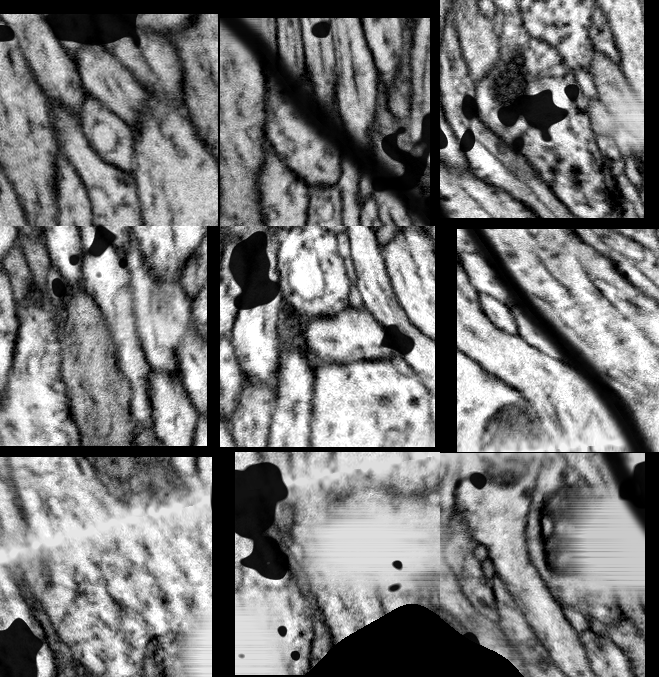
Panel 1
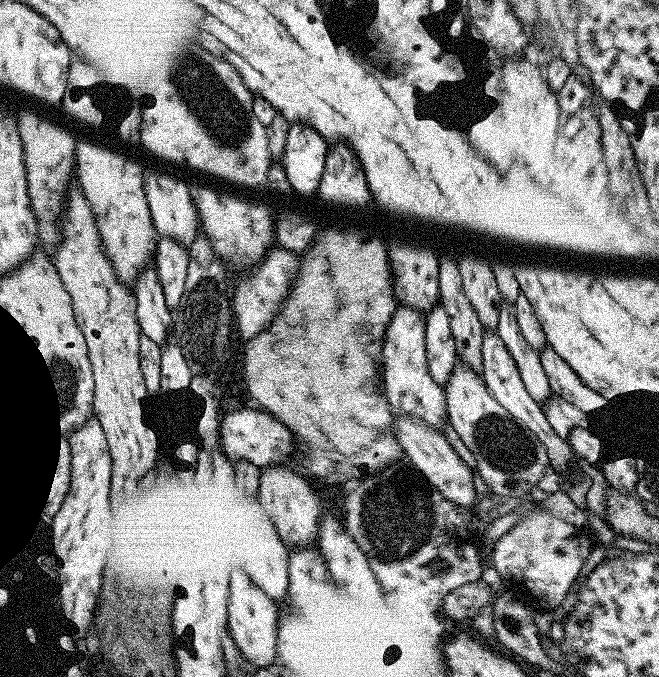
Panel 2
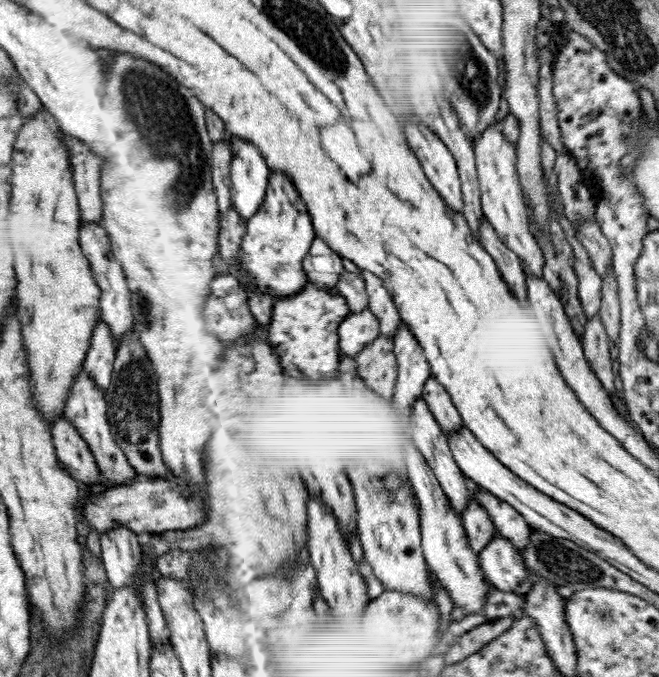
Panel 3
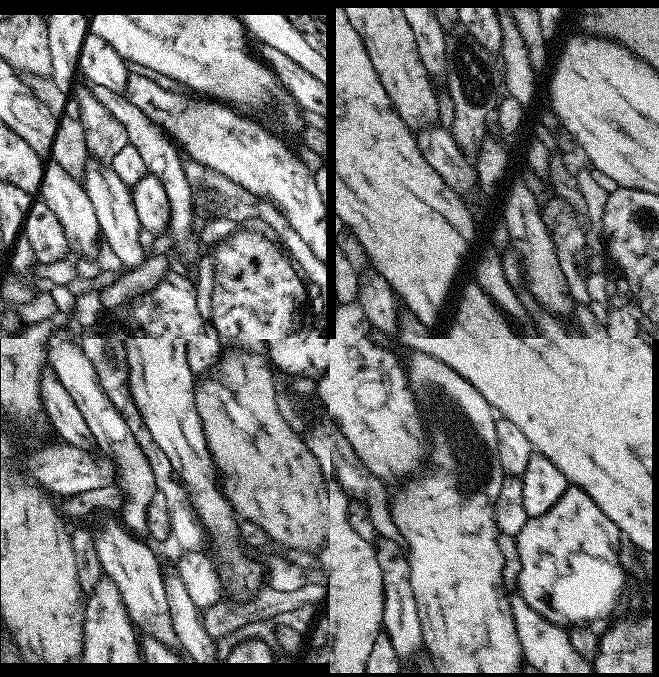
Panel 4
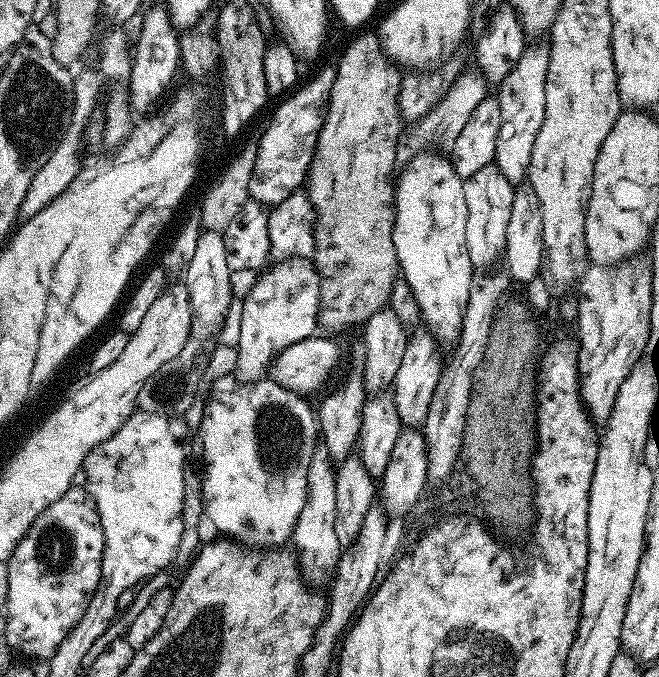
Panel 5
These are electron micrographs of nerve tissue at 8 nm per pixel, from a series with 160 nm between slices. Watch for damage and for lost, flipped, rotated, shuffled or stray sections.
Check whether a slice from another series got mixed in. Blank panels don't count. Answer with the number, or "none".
none

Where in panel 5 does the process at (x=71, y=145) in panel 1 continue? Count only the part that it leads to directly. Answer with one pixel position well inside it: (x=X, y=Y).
(x=487, y=198)

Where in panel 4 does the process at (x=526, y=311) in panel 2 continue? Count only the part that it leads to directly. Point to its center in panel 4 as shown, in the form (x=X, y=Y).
(x=92, y=57)

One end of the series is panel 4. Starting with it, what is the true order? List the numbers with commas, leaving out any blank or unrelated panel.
4, 3, 2, 5, 1

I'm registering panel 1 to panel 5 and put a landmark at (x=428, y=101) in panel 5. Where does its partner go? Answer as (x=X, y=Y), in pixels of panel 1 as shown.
(x=169, y=118)

